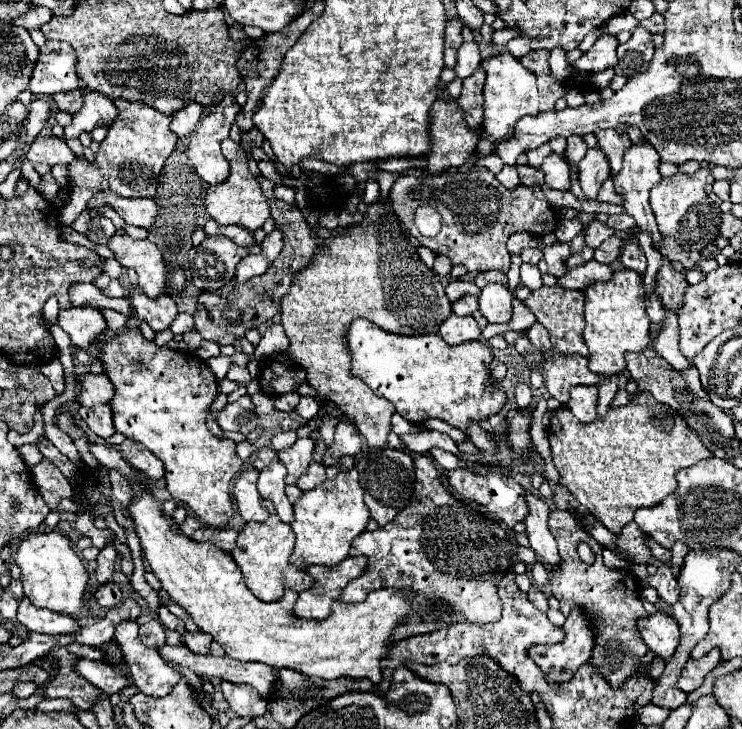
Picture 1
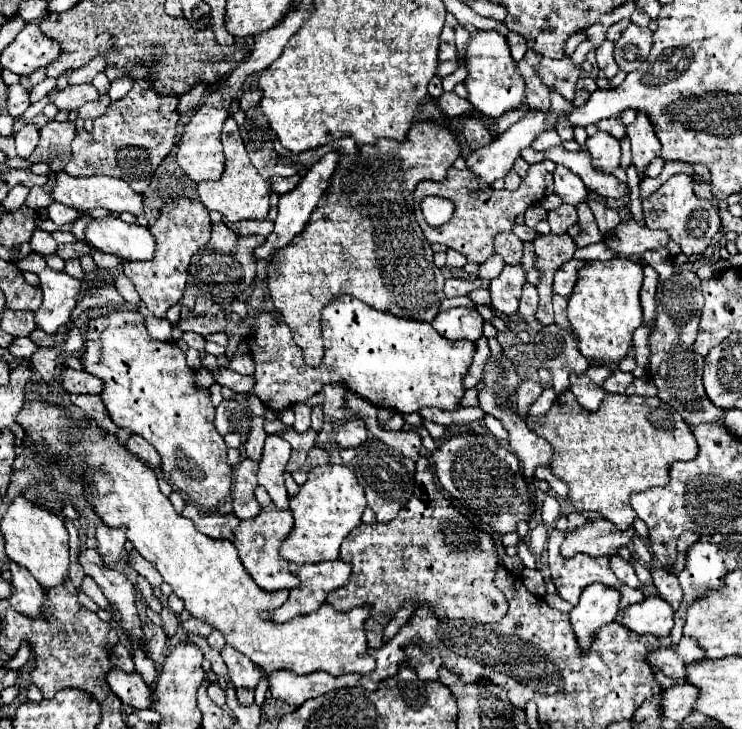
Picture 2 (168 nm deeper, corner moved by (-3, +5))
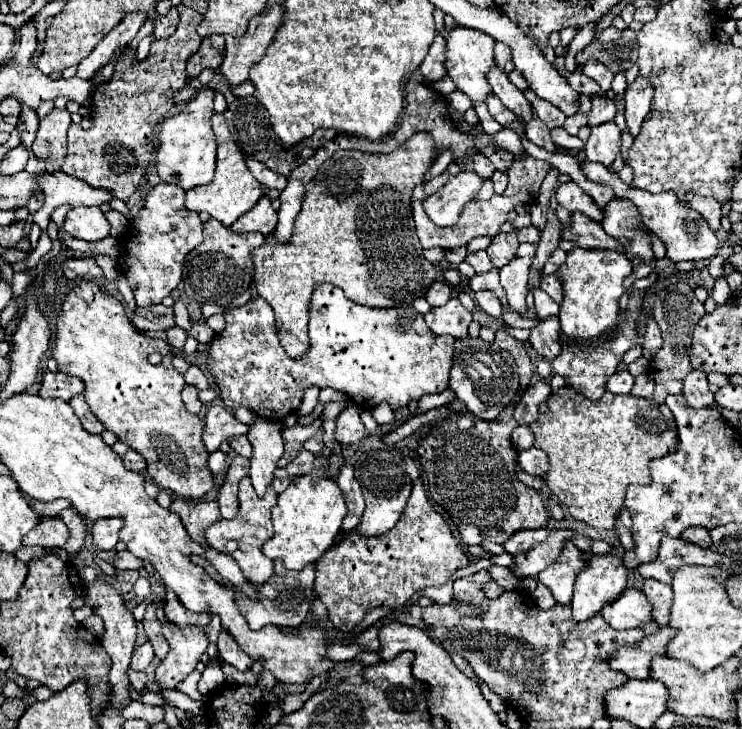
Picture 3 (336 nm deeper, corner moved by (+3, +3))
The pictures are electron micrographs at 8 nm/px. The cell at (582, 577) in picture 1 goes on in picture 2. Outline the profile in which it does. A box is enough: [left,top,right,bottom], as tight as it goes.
[548,512,644,610]

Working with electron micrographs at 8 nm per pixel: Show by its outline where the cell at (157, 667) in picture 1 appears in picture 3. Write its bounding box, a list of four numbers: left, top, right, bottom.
[24,518,68,548]

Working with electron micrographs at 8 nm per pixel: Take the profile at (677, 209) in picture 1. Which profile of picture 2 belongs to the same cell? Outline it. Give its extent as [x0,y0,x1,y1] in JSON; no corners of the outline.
[642,174,720,256]

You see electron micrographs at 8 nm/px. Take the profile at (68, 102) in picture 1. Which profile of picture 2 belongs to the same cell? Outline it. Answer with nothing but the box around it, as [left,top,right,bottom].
[68,58,106,86]

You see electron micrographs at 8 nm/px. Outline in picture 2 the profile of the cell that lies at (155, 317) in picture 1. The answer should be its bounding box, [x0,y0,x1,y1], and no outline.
[124,200,210,318]

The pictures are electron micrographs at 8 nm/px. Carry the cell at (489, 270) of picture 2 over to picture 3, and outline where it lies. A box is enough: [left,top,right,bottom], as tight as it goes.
[466,252,492,274]

